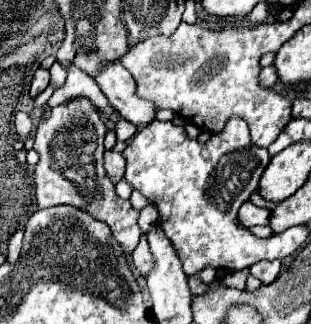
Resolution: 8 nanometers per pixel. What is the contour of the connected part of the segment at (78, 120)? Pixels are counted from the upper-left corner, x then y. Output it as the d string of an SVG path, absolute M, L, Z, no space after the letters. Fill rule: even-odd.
M74 98L72 102L60 104L48 118L42 118L34 142L34 150L40 154L34 170L36 204L38 208L68 204L86 210L92 218L98 218L112 228L116 242L122 246L122 254L128 256L136 248L142 230L136 222L138 210L134 210L128 200L116 196L114 184L102 166L104 136L104 122L94 106L90 106L88 98Z

